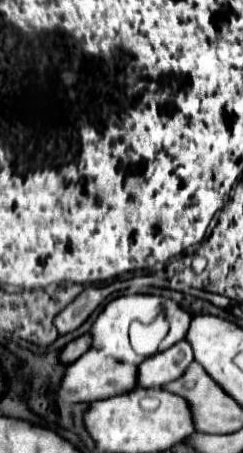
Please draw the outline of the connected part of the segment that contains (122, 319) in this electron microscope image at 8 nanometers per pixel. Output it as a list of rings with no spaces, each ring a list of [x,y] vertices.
[[[131,294],[131,296],[119,296],[115,300],[111,300],[103,310],[101,314],[97,316],[97,320],[93,322],[91,330],[89,330],[89,336],[91,336],[91,348],[95,350],[107,350],[107,354],[117,360],[117,362],[123,362],[123,364],[133,364],[133,350],[131,350],[131,344],[129,344],[129,324],[133,320],[141,320],[141,322],[151,322],[159,312],[163,312],[161,308],[161,302],[171,300],[168,297],[162,295],[150,295],[150,294]]]

